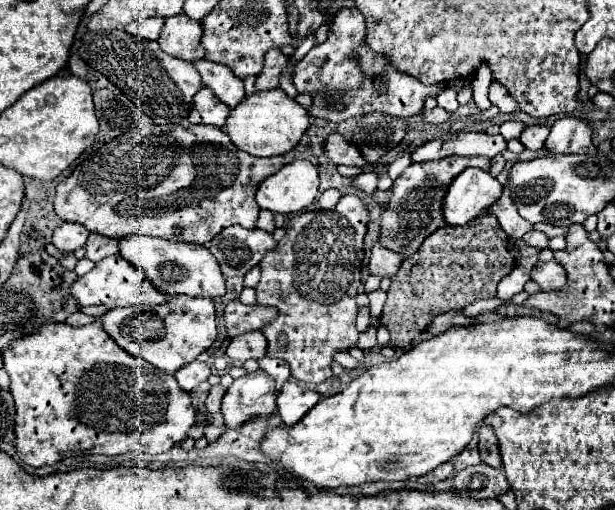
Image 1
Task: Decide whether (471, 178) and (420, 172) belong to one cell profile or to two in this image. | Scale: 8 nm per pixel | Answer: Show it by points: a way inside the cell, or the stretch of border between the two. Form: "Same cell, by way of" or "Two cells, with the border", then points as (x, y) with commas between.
Two cells, with the border (446, 224), (443, 204), (445, 192), (452, 184), (453, 178), (456, 178), (457, 174), (463, 173), (470, 167), (490, 172)

